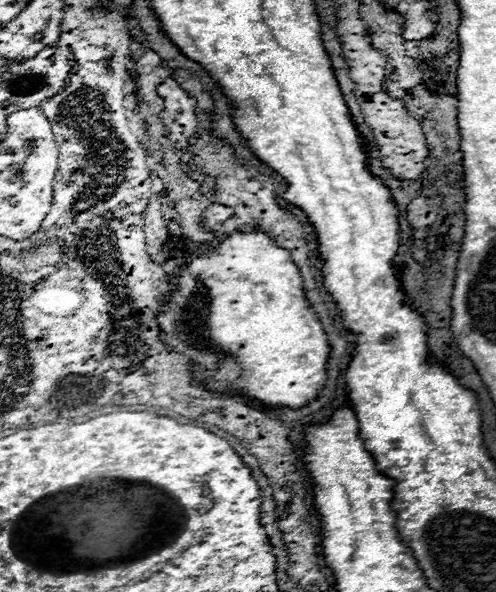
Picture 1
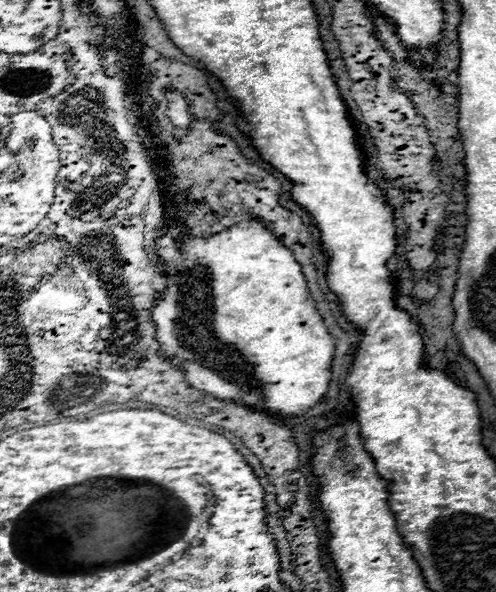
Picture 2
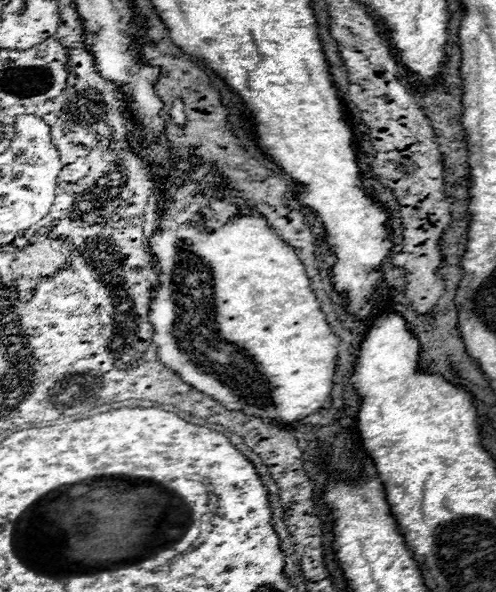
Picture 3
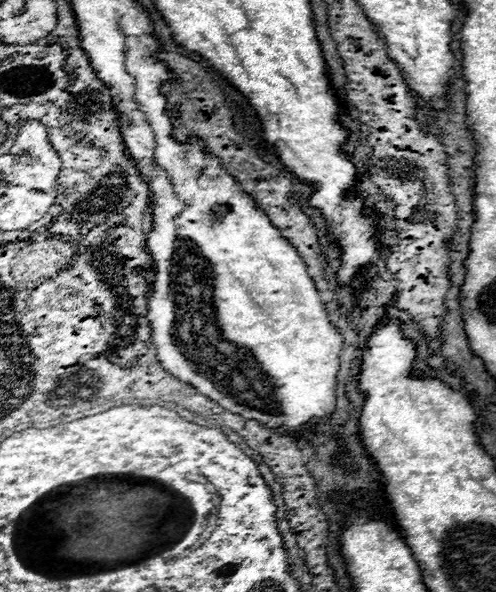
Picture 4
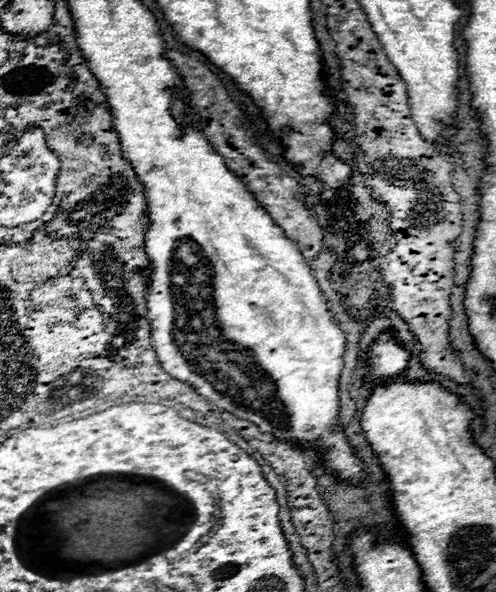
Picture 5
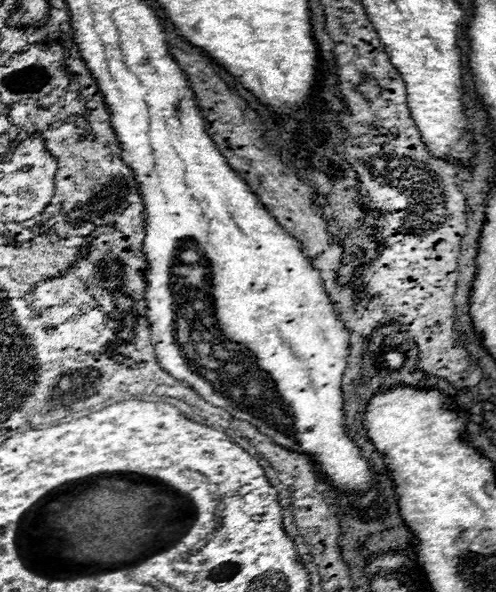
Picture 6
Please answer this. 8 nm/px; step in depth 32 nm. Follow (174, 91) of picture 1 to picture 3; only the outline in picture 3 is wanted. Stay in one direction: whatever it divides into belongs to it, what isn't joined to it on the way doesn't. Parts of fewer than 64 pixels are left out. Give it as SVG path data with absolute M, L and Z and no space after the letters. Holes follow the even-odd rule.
M176 98L172 104L170 104L170 110L168 110L168 116L174 120L174 124L178 126L184 126L186 124L186 114L184 114L184 102L180 98Z

